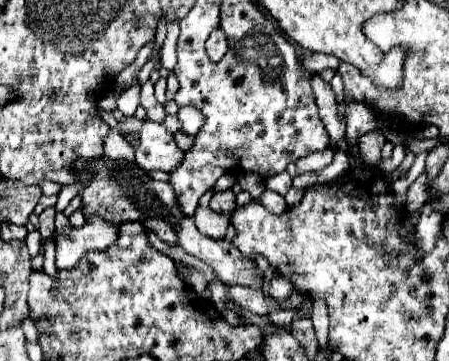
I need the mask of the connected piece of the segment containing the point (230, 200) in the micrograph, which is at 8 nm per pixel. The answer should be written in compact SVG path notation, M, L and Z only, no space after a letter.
M231 189L227 191L213 191L211 195L211 201L209 201L209 207L217 213L223 213L223 215L231 215L237 207L235 203L235 193Z

